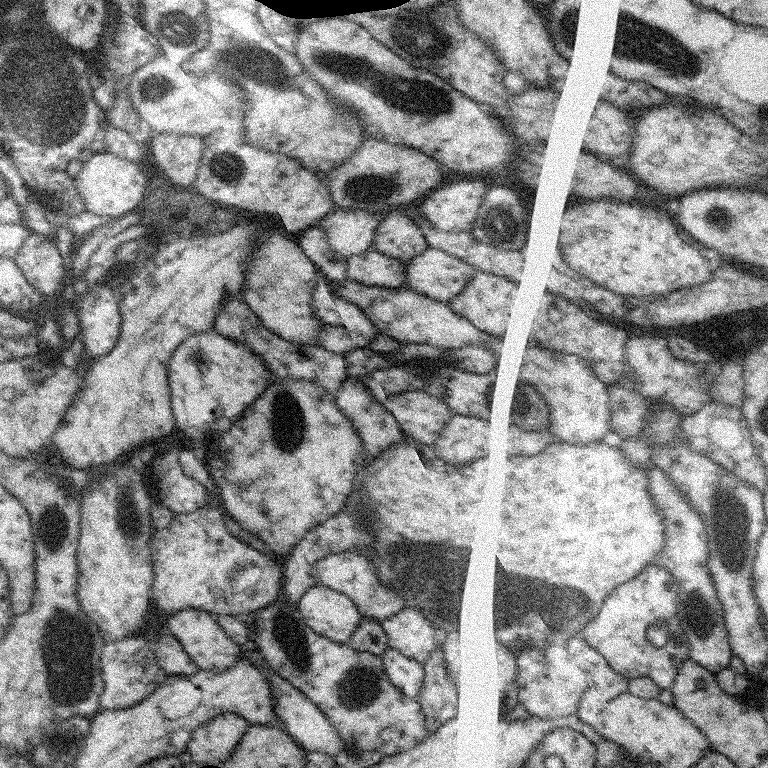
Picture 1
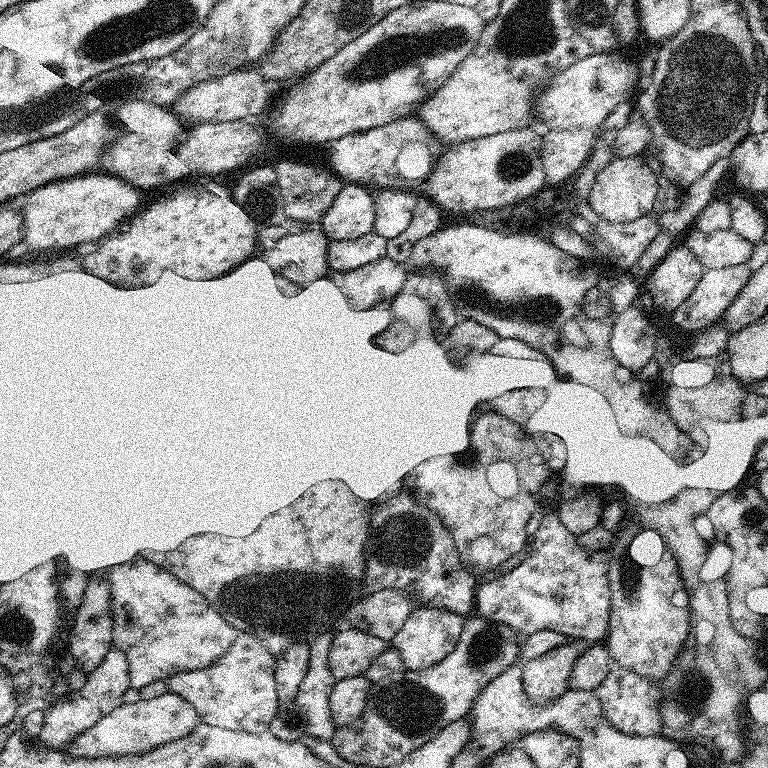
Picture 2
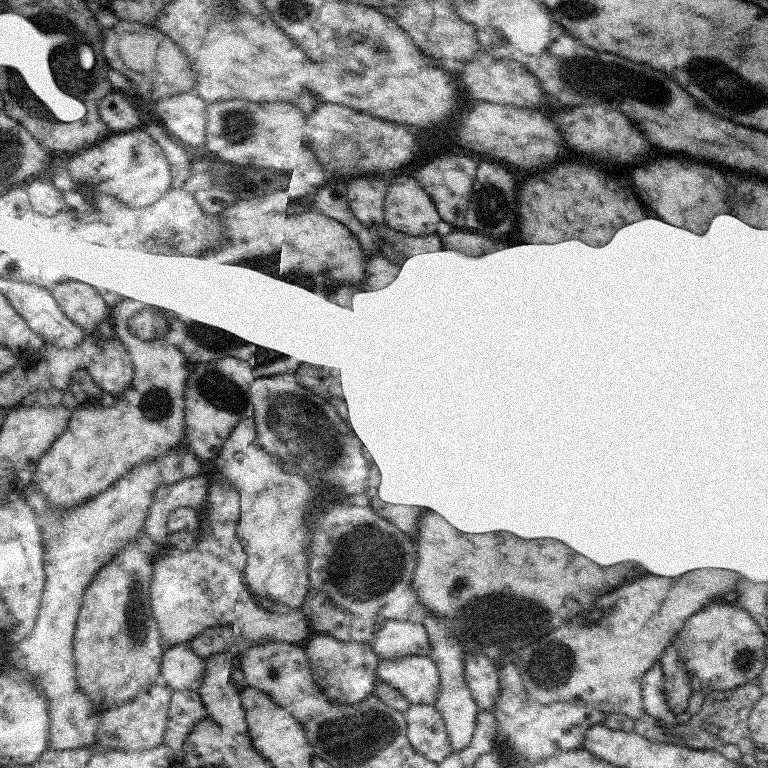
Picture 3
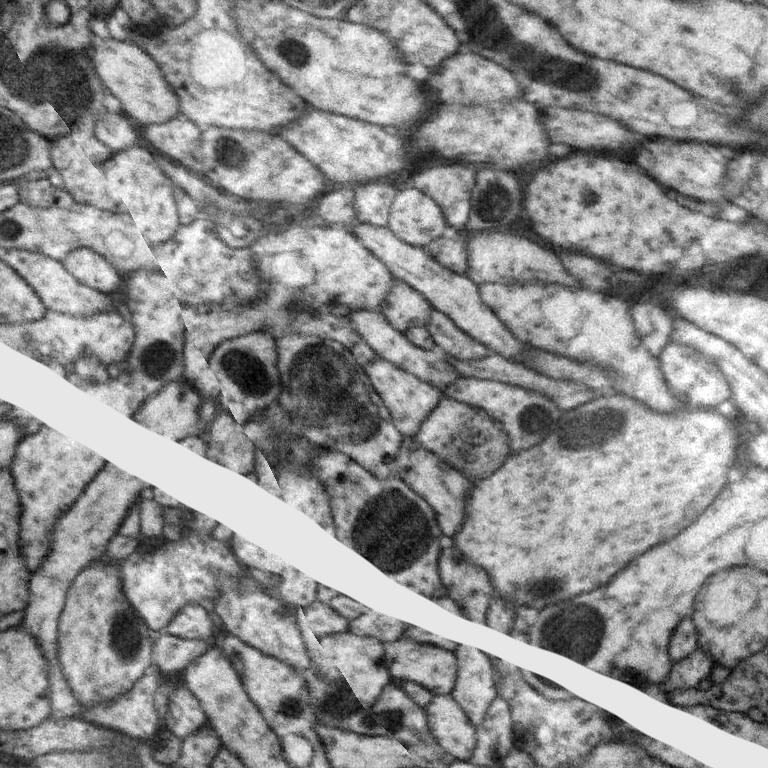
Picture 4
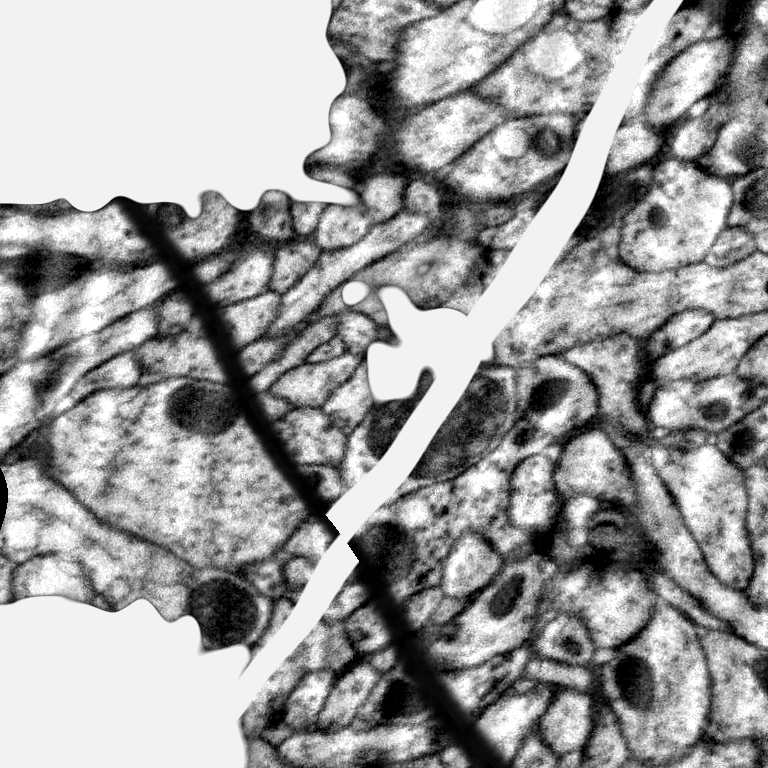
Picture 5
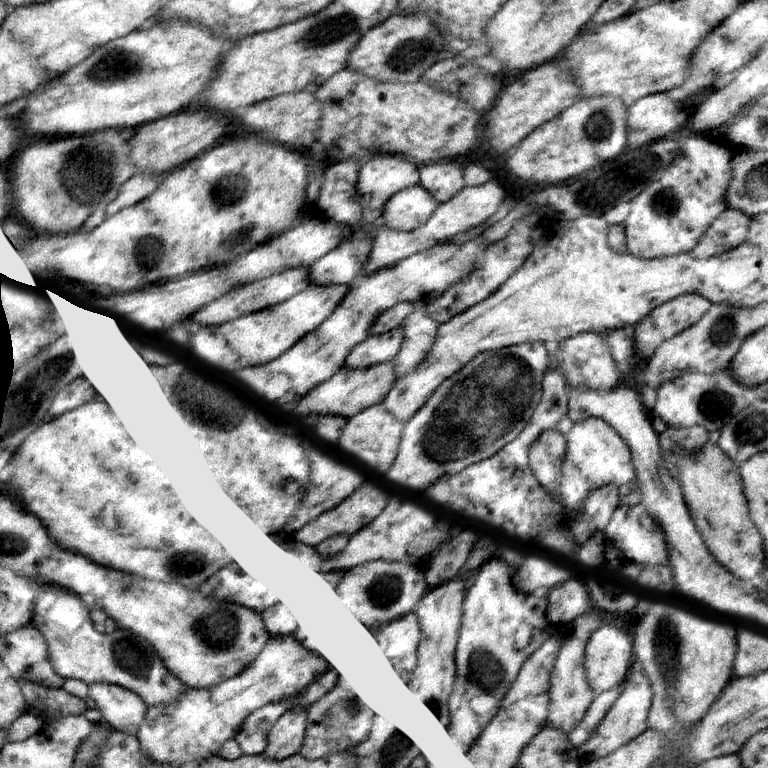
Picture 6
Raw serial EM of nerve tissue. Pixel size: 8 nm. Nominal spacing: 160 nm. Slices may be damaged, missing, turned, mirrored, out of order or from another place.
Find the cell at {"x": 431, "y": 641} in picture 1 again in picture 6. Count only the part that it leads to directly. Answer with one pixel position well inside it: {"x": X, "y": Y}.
{"x": 372, "y": 596}

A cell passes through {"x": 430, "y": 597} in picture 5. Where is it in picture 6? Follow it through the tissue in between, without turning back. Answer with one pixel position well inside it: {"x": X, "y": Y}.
{"x": 450, "y": 563}

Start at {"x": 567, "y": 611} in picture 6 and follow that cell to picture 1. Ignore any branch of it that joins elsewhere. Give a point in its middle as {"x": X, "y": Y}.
{"x": 170, "y": 657}

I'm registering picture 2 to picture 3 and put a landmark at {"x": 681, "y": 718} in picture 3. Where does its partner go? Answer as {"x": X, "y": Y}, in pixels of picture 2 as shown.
{"x": 88, "y": 690}

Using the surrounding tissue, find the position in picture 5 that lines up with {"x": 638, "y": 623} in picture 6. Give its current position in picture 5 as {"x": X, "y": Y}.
{"x": 611, "y": 680}

